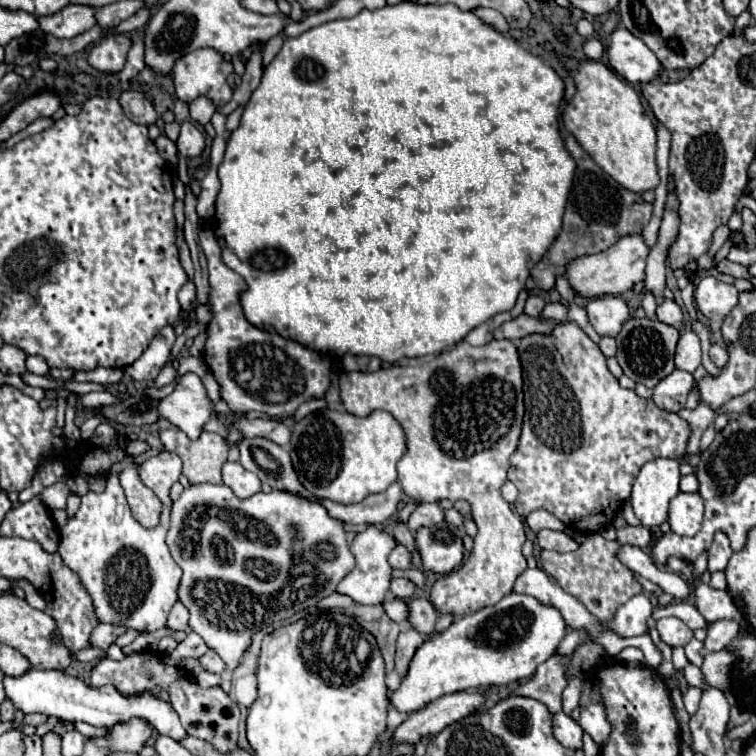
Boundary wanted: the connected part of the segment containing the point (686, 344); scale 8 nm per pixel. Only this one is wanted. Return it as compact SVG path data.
M683 331L677 353L675 353L675 367L693 373L701 365L701 343L693 331Z

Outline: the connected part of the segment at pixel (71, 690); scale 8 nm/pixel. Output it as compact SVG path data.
M29 669L19 677L3 677L3 687L7 699L15 705L15 709L23 713L45 713L63 721L85 721L95 727L113 727L115 723L127 723L133 717L139 717L147 721L151 729L155 729L161 735L167 735L171 739L183 739L187 733L179 721L177 711L169 701L163 701L157 695L151 693L139 693L139 695L123 695L113 685L103 687L91 687L79 677L67 675L63 671L39 671Z

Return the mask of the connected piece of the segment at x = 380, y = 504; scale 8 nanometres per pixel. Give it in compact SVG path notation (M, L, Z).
M393 483L387 491L369 495L361 503L355 503L355 505L341 505L335 501L321 501L321 503L333 517L341 519L343 523L377 525L377 523L387 523L395 515L401 495L403 495L401 485Z

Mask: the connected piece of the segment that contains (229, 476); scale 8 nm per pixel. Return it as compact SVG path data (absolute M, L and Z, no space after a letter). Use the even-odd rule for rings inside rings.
M225 463L223 465L223 483L231 487L231 491L245 499L261 491L261 481L255 473L243 469L239 463Z

